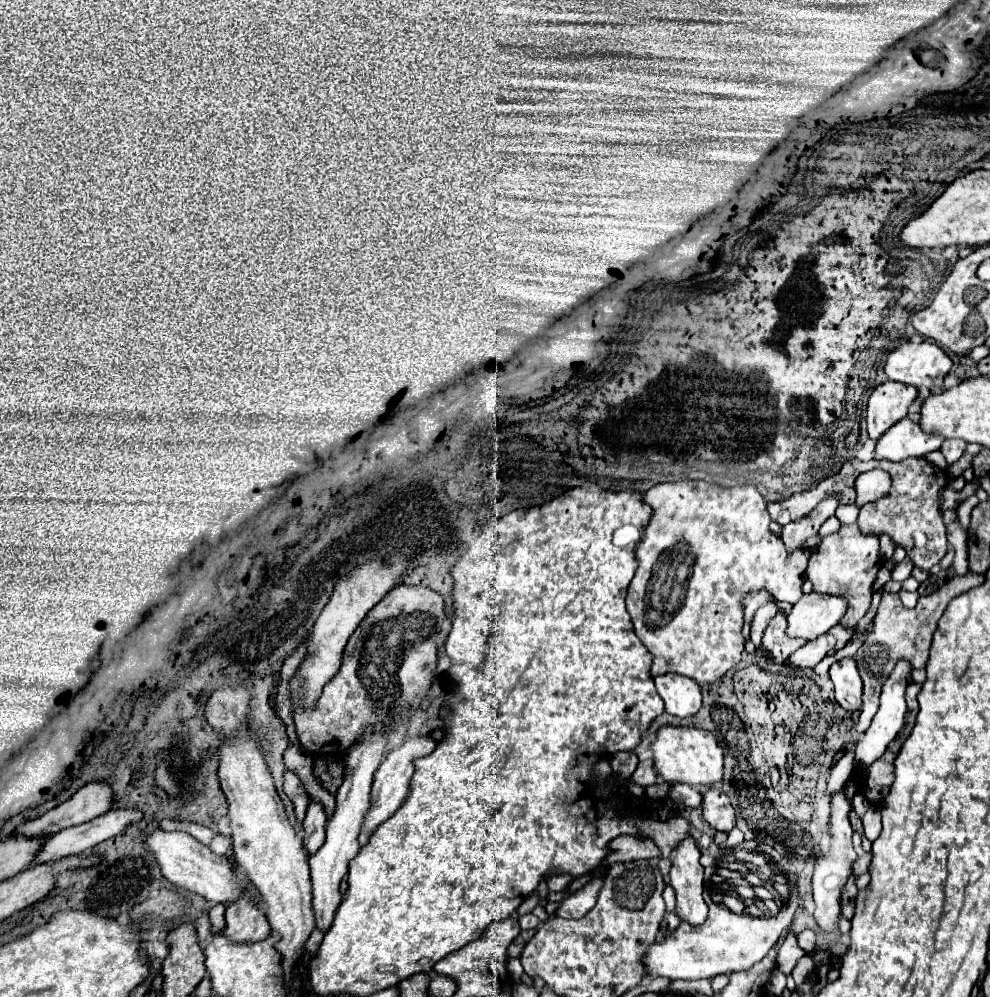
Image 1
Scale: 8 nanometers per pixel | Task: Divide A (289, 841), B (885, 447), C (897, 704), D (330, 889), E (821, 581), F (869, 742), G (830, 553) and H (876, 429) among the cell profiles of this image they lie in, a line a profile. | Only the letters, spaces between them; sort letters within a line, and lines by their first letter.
A
B
C F
D
E G
H

